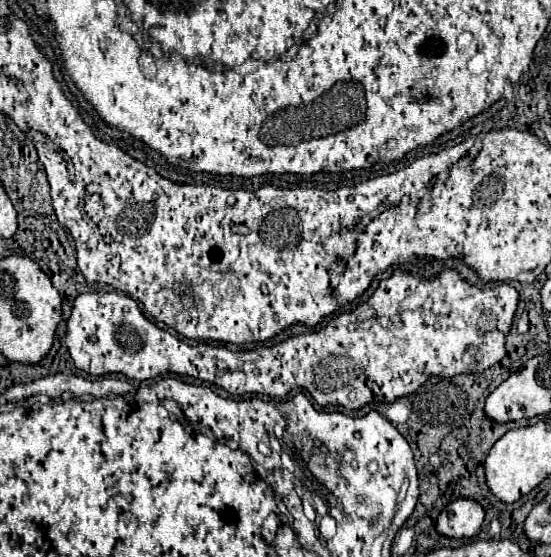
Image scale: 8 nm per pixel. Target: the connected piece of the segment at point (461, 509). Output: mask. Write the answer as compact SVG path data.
M474 499L450 501L438 515L436 529L448 537L474 537L480 533L484 523L484 509Z

